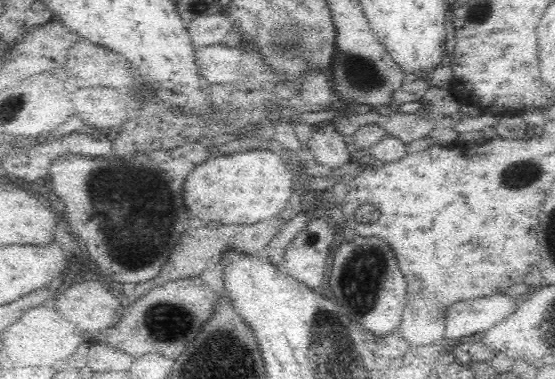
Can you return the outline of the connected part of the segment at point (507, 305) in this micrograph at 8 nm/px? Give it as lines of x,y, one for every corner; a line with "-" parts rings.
501,292
456,302
446,310
444,336
456,341
462,336
483,333
513,314
521,299

